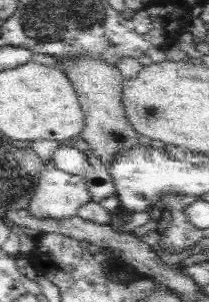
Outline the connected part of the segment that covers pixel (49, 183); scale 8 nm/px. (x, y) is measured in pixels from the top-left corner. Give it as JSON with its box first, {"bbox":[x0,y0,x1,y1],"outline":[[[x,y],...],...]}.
{"bbox":[25,167,91,223],"outline":[[[57,167],[53,170],[44,168],[40,173],[40,180],[31,196],[30,202],[25,210],[31,218],[37,221],[53,221],[55,223],[67,223],[75,216],[83,204],[91,201],[91,196],[86,189],[87,185],[83,177],[69,175],[61,172]]]}

